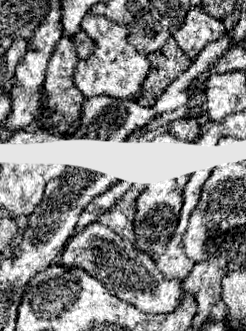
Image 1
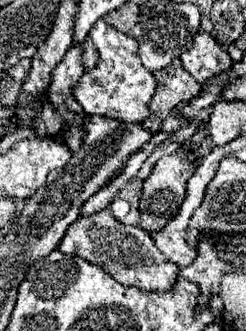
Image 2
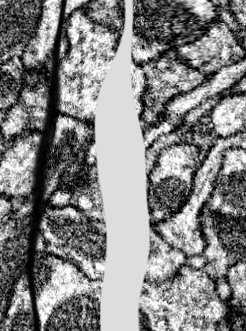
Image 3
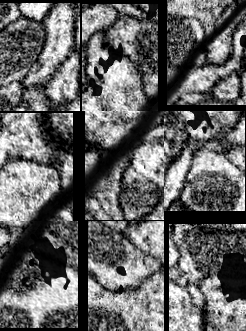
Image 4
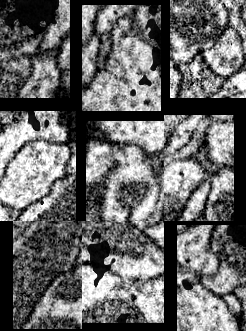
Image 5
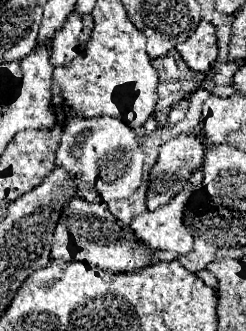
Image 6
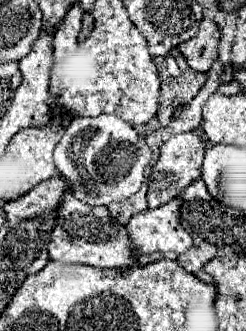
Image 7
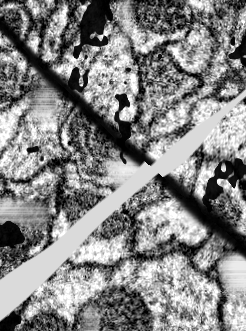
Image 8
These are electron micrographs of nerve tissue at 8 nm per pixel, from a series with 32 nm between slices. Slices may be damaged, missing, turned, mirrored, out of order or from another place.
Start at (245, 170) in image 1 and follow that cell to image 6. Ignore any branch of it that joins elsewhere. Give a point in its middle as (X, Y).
(232, 179)

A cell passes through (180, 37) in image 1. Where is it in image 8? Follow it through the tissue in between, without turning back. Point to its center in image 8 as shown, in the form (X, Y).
(190, 56)

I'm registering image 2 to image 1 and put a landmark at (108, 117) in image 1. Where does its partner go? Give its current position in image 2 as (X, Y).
(111, 138)

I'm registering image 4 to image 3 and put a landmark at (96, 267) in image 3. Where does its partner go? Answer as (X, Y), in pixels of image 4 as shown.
(116, 279)

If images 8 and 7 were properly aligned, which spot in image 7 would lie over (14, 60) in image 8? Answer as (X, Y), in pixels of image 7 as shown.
(7, 76)

